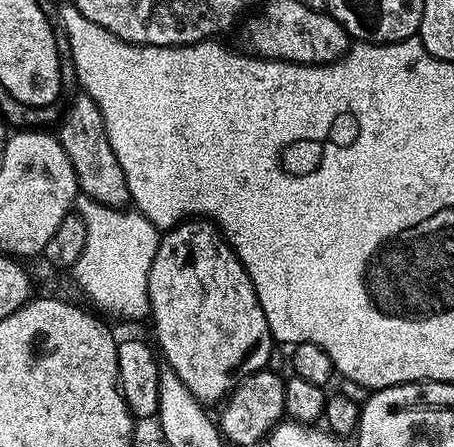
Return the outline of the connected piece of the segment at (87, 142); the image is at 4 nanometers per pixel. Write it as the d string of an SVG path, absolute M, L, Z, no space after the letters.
M87 93L80 96L68 107L64 120L60 123L58 138L62 149L66 149L66 157L74 165L74 173L79 190L95 203L104 207L124 209L129 206L130 196L126 177L122 173L122 165L118 165L118 157L108 140L108 130L104 124L104 114L96 100Z

